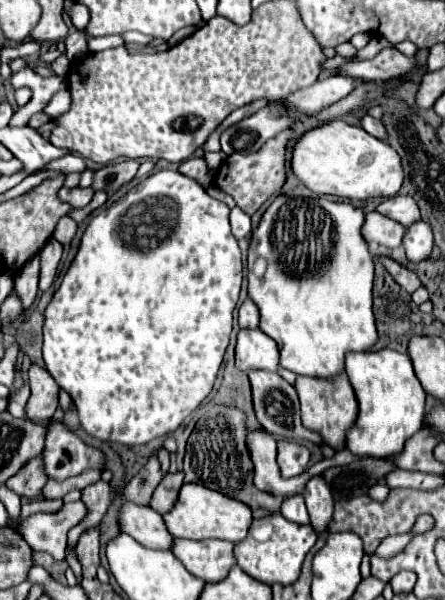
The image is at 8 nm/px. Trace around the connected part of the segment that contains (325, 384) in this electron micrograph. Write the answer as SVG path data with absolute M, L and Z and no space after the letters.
M346 373L338 375L336 379L314 379L314 377L298 377L294 383L300 405L302 405L302 425L306 429L316 431L322 435L322 439L334 449L342 451L346 449L346 433L354 427L358 419L358 401L354 395L354 389L346 377Z

